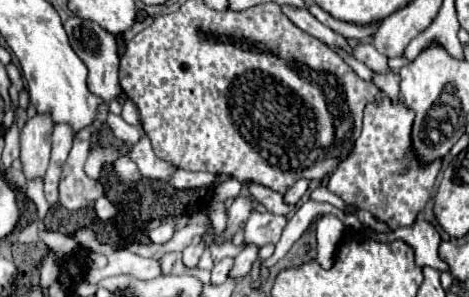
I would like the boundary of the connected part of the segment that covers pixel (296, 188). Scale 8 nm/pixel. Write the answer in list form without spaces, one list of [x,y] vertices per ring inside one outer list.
[[[307,179],[297,181],[297,183],[283,195],[283,201],[285,201],[287,205],[295,205],[295,203],[307,193],[307,187],[309,187],[309,181],[307,181]]]

